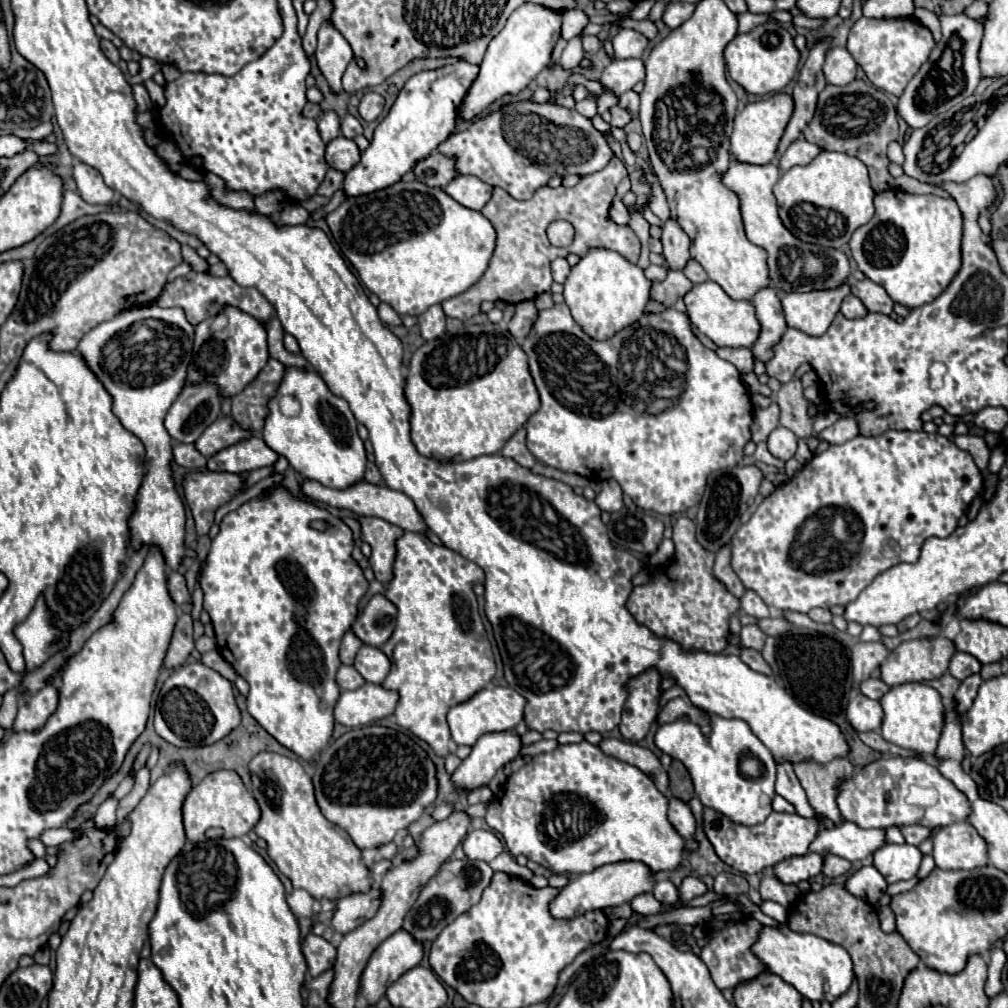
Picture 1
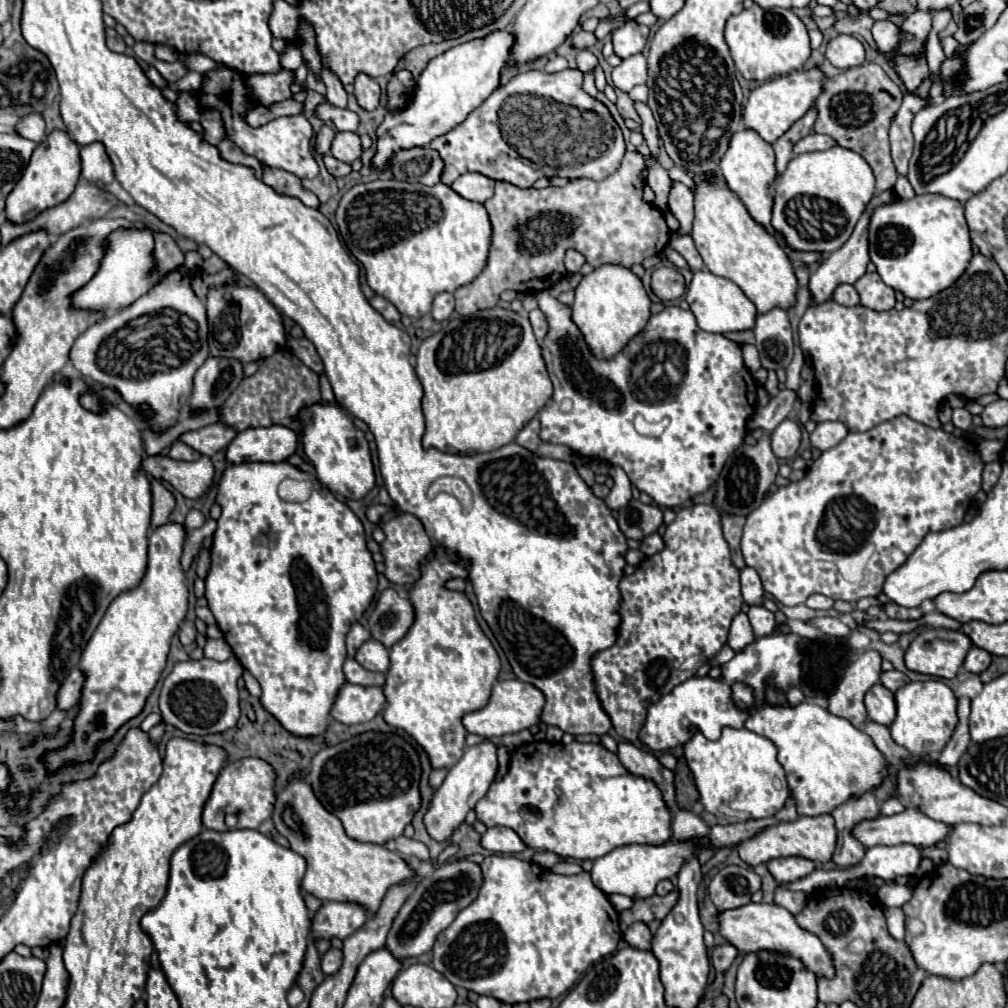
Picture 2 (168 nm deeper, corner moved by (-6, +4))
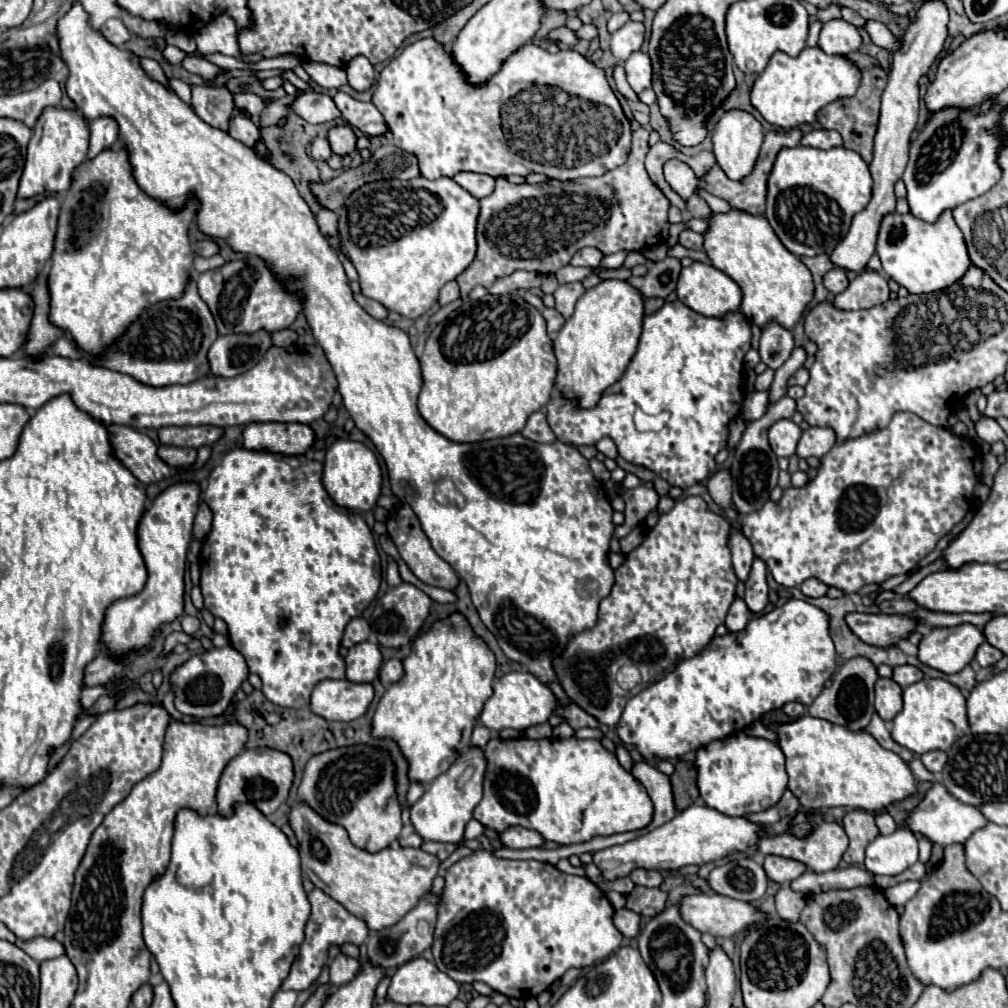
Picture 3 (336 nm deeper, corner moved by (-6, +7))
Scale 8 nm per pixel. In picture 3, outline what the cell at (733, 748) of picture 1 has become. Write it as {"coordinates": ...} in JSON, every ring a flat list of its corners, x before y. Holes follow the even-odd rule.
{"coordinates":[[743,732,699,748,697,768,697,786,703,802,729,816,747,816,767,810,779,802,787,788,785,754,781,748,771,740,751,738]]}

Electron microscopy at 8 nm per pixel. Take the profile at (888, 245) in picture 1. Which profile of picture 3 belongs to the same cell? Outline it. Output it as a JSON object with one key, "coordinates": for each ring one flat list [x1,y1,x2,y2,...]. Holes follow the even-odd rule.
{"coordinates":[[951,210,941,214,935,224,921,222,911,214,887,214,881,222,877,254,881,258,883,270,911,294,927,294,943,290,955,284,971,266,969,254,965,250,963,234,953,222]]}

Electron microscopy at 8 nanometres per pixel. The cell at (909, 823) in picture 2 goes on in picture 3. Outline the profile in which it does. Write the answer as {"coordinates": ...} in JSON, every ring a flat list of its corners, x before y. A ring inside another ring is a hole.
{"coordinates":[[935,782,933,788,925,794,923,802,915,808,915,812,909,818,909,830,925,834,931,842,937,842,941,846,949,846,955,842,965,842,973,832,985,828,987,818,981,814,979,808,975,806,965,806,963,802,957,802,941,782]]}

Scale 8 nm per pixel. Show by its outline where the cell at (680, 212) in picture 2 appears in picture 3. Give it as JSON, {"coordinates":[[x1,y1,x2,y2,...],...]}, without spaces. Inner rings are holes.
{"coordinates":[[672,159,665,164,665,178,671,184,671,188,687,200,695,190,697,190,697,176,691,170,689,164,678,159]]}

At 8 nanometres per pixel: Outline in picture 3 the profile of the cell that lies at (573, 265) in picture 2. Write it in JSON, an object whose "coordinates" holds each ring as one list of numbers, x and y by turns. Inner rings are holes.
{"coordinates":[[583,248,583,250,579,250,573,256,571,264,573,266,591,266,591,268,595,268,595,266,601,264,601,260,603,260,603,252,601,250,597,250,597,248]]}

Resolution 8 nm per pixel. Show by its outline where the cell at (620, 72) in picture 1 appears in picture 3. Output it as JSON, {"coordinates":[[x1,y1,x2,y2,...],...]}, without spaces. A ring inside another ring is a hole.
{"coordinates":[[633,52,629,60,625,60,625,74,631,88,639,94,645,88,651,88,651,62,645,52]]}

